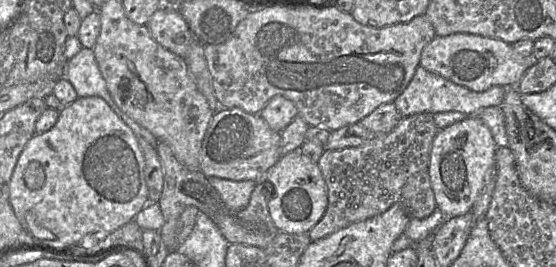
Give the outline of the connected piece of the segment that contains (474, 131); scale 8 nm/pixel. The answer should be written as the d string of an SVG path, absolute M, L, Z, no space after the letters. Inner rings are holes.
M476 115L438 131L431 147L429 175L437 207L443 212L444 219L471 211L488 171L495 166L496 150L491 131Z

